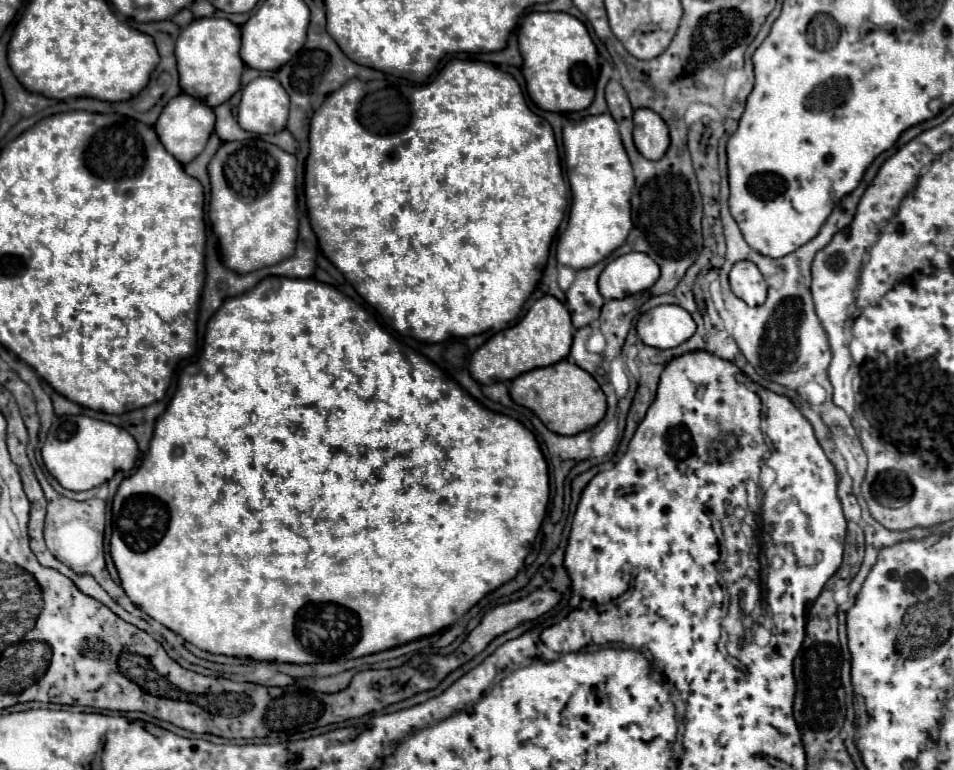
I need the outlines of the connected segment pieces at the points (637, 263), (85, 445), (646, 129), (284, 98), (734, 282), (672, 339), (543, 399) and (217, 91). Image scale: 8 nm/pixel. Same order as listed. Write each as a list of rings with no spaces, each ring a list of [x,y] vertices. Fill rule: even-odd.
[[[626,253],[610,261],[600,273],[598,287],[604,299],[622,299],[650,289],[660,277],[658,265],[644,253]]]
[[[88,415],[58,417],[42,447],[42,459],[48,473],[70,491],[88,491],[110,481],[118,471],[130,471],[138,457],[138,445],[134,437],[106,421],[92,419]]]
[[[650,109],[634,111],[634,145],[646,159],[660,159],[668,149],[670,137],[662,117]]]
[[[258,77],[242,87],[238,123],[250,133],[278,133],[286,127],[290,99],[284,87],[272,77]]]
[[[738,261],[730,271],[730,285],[736,297],[746,301],[750,307],[764,303],[766,299],[766,279],[760,269],[750,261]]]
[[[658,305],[640,315],[636,331],[644,345],[670,349],[690,339],[696,331],[696,323],[680,305]]]
[[[562,359],[550,367],[532,369],[516,377],[510,383],[510,397],[514,403],[530,409],[550,431],[556,431],[558,435],[576,435],[596,427],[606,413],[606,397],[600,385],[584,369],[568,363],[568,359]]]
[[[194,19],[188,27],[184,27],[176,41],[176,63],[180,75],[180,87],[186,95],[194,99],[202,97],[202,103],[208,107],[218,107],[226,103],[240,89],[240,75],[244,71],[244,63],[238,55],[240,51],[240,27],[230,23],[228,19]]]

